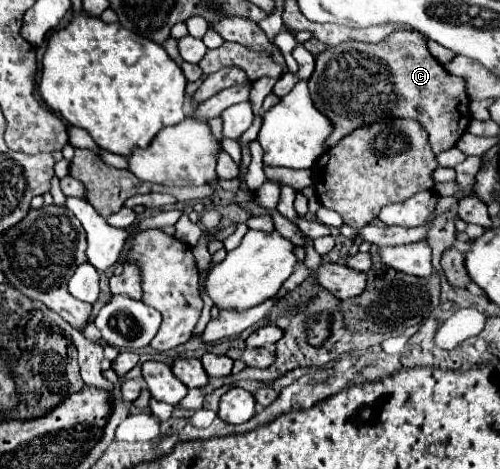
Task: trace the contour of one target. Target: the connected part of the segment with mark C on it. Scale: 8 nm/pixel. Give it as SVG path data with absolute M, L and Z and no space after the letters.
M394 31L380 43L344 41L336 47L328 47L316 57L316 69L308 83L316 109L332 123L332 133L324 143L326 149L364 125L400 117L418 121L428 133L432 151L440 155L456 145L472 119L466 81L446 73L428 53L426 39L416 31Z

